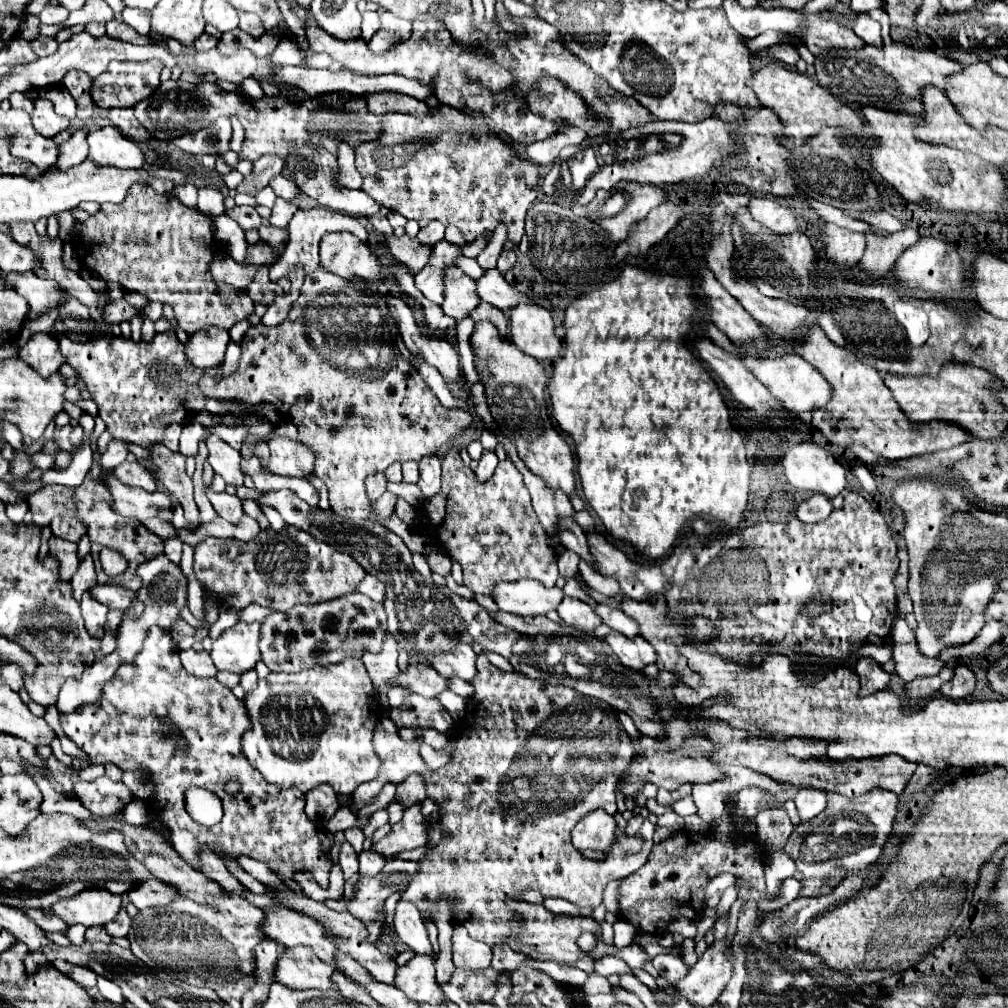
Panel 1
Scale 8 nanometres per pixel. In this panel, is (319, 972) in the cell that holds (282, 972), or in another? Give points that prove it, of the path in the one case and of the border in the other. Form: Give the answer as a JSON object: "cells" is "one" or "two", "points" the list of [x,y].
{"cells":"one","points":[[313,970]]}

